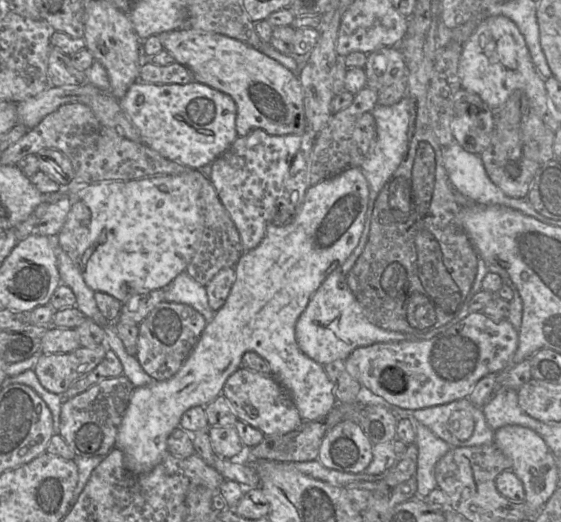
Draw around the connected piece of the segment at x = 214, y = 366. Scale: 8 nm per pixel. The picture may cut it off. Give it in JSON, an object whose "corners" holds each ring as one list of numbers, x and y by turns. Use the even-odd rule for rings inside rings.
{"corners":[[348,167,339,175,324,180,316,185,310,186,304,196,303,202,297,211,297,213,292,217,291,221,285,225,277,226,270,224,267,226,266,234,260,244,254,249,244,251,240,259,234,266,236,279,231,287,231,291,225,304,215,311,214,318,207,323,201,336,195,345,194,349,185,360,179,371,173,375,171,378,164,381,153,381,152,383,136,387,131,395,128,407,123,416,122,422,120,424,118,434,116,437,115,448,120,449,124,454,124,465,125,467,135,475,141,475,151,471,156,465,158,465,164,455,168,452,167,440,170,434,180,426,180,420,184,412,195,406,205,407,210,402,212,402,216,397,218,397,223,390,223,386,228,379,228,377,234,373,240,366,242,356,244,353,252,351,264,358,271,368,271,375,277,380,277,382,289,393,292,398,301,418,304,420,314,421,319,418,326,416,336,405,337,400,334,395,334,385,329,379,324,366,315,362,307,355,305,355,299,348,296,336,295,336,295,326,299,316,302,314,312,296,315,294,317,289,323,283,323,281,331,274,337,267,341,266,346,259,351,255,353,250,356,248,359,239,361,237,362,231,365,225,366,211,369,203,369,185,364,177,360,167]]}

